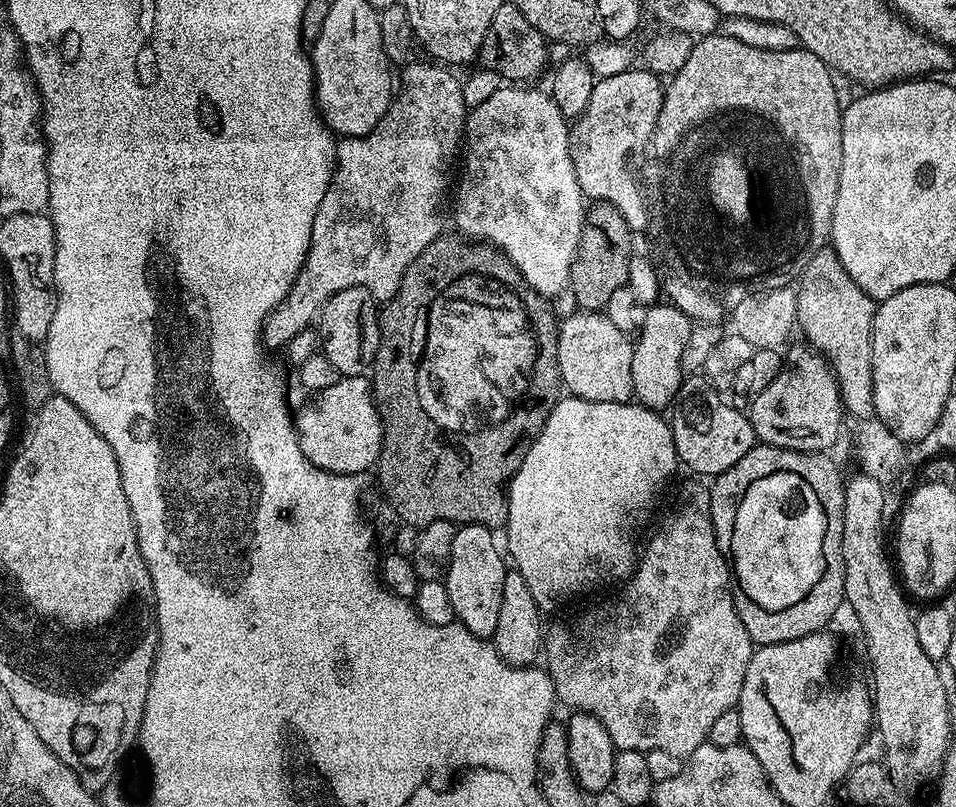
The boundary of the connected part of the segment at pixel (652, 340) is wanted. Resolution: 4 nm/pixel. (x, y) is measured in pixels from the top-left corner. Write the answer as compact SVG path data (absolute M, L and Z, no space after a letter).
M671 302L658 303L653 303L645 311L644 324L639 328L638 335L634 340L632 349L632 395L646 408L664 410L675 401L680 392L680 385L686 379L686 373L682 366L682 354L686 350L686 342L690 338L693 321L689 320L687 314L675 304Z

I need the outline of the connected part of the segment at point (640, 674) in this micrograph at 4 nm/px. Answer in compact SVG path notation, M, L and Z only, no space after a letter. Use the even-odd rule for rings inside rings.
M704 482L696 483L700 484L688 484L681 490L680 501L677 502L676 509L661 522L660 529L649 538L648 545L645 548L643 545L635 572L621 587L625 588L609 604L604 604L601 608L592 608L589 612L582 613L577 620L568 620L565 624L551 625L549 623L546 628L542 652L546 660L548 656L546 671L554 682L557 701L561 705L569 704L569 709L585 712L598 718L602 726L606 726L606 734L610 734L618 750L638 750L645 754L660 751L668 756L681 756L681 758L691 756L694 750L698 750L698 746L702 746L707 741L714 718L726 714L726 710L739 705L742 682L746 682L746 670L750 666L754 645L746 626L742 626L740 609L736 606L734 576L730 571L729 557L725 549L723 552L719 542L716 541L716 528L712 525L714 508L709 485Z

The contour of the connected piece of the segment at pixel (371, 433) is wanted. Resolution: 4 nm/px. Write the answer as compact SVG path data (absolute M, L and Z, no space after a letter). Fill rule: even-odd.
M364 374L341 376L337 384L315 393L309 400L312 401L294 416L296 436L304 457L314 466L334 474L367 473L367 468L369 471L379 461L384 441L384 428L372 398L369 377ZM332 416L336 416L336 424L332 424Z

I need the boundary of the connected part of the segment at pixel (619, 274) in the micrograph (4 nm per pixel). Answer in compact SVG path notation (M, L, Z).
M596 202L585 211L584 229L570 277L570 293L576 299L577 309L585 312L604 310L614 290L629 282L632 270L630 240L614 205Z

